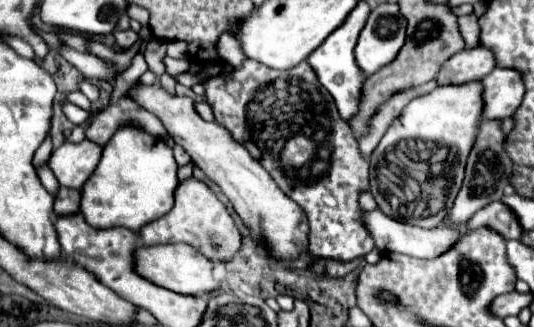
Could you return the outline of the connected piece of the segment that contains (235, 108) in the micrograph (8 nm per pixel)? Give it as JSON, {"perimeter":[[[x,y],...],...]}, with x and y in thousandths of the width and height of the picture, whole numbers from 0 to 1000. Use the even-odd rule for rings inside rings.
{"perimeter":[[[461,183],[453,208],[427,232],[401,232],[382,263],[404,373],[423,385],[434,422],[457,440],[472,483],[502,520],[528,587],[577,654],[577,765],[554,795],[521,795],[498,765],[502,813],[569,832],[599,795],[655,801],[685,783],[700,758],[700,734],[678,685],[670,606],[693,581],[689,489],[674,471],[659,391],[633,355],[618,281],[596,257],[581,196],[513,214],[479,183]]]}

